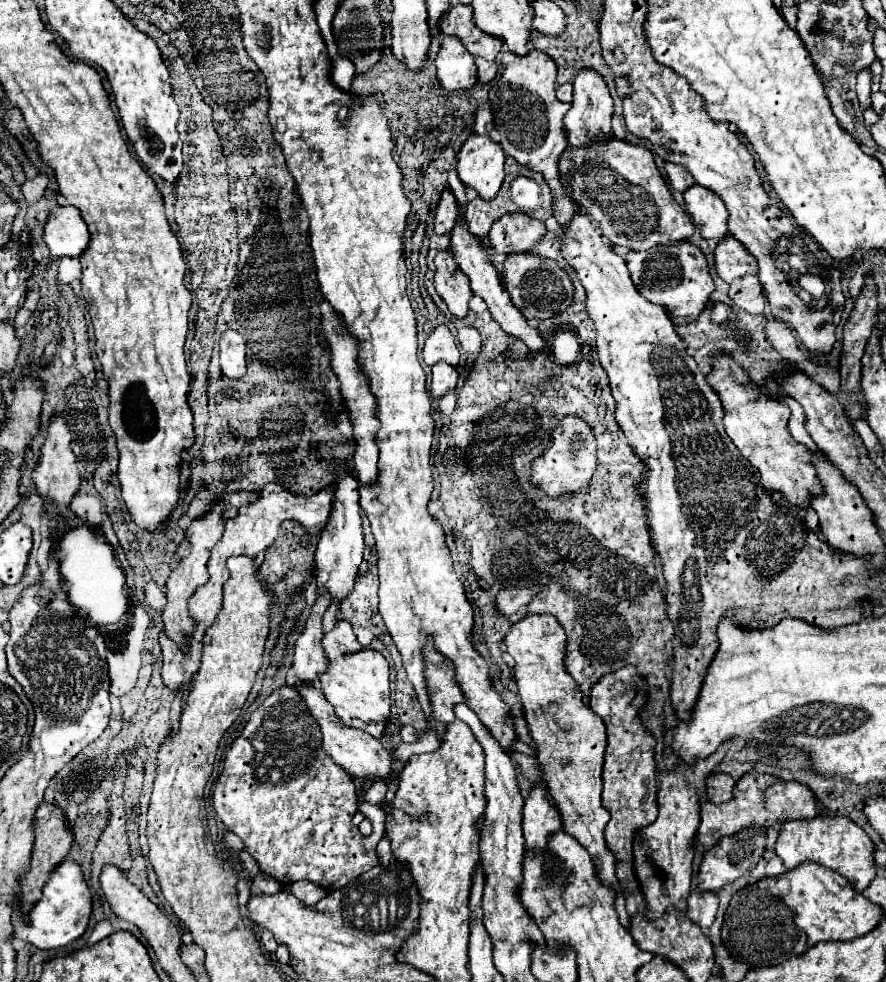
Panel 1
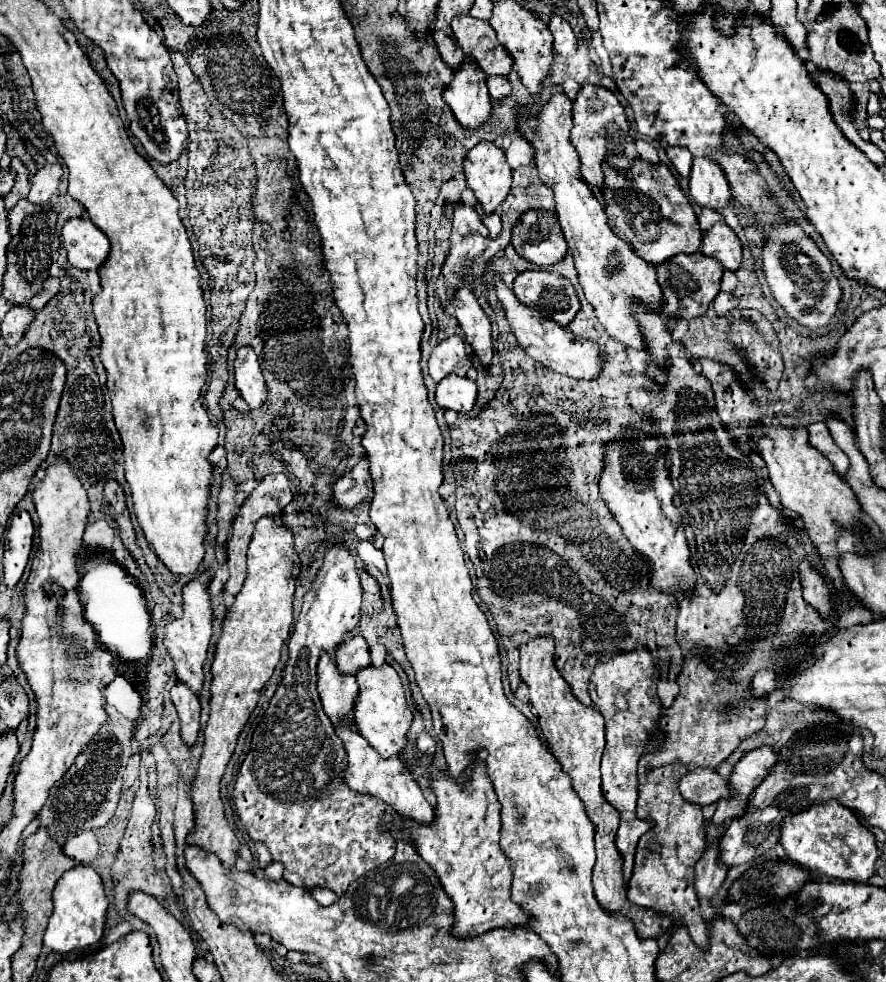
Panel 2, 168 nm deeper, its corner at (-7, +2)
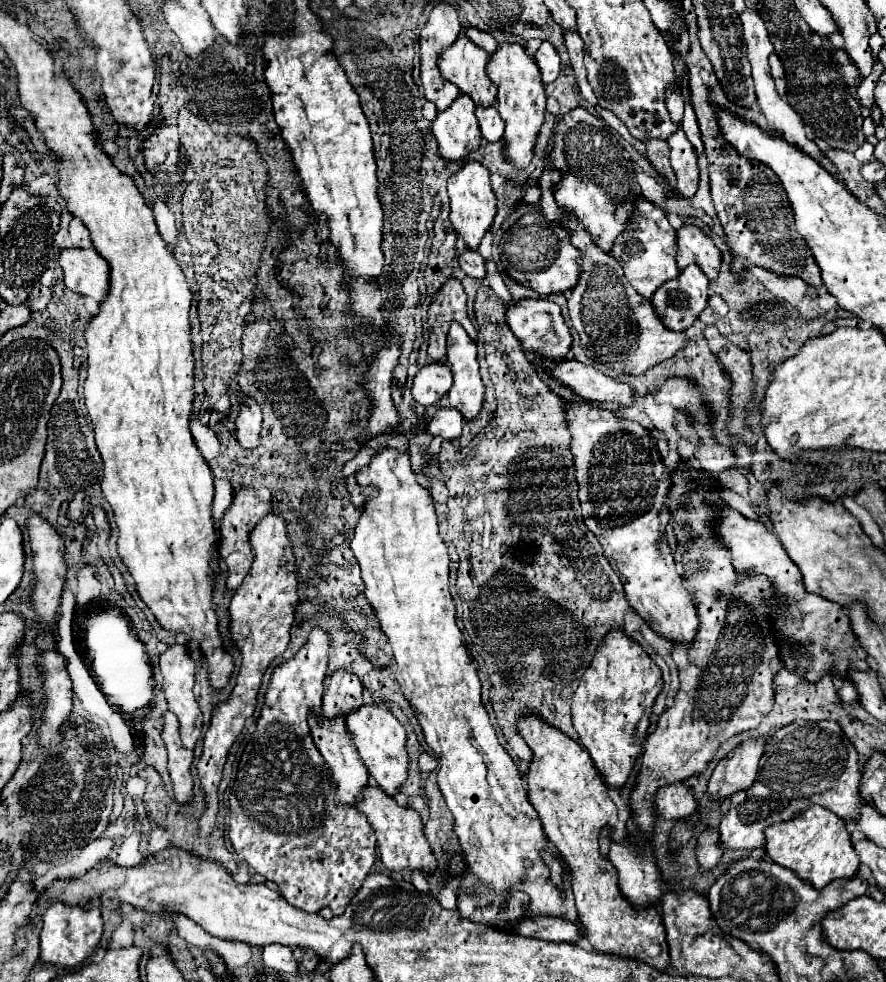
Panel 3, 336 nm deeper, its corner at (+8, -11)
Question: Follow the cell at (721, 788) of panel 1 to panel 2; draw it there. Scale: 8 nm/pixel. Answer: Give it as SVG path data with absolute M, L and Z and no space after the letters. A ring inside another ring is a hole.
M694 769L680 781L680 793L684 799L700 805L710 805L720 799L730 797L728 779L724 779L716 769Z

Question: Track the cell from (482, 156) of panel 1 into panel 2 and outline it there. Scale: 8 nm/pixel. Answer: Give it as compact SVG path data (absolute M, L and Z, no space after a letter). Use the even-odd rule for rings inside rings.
M478 143L472 147L464 159L464 173L468 187L486 213L496 211L510 193L512 169L504 151L494 143Z

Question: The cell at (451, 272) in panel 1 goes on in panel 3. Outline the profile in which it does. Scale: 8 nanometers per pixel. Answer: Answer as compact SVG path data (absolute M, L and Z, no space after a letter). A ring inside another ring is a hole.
M457 322L451 324L447 334L447 362L453 374L451 408L457 408L465 420L473 420L483 408L485 384L479 374L477 346Z

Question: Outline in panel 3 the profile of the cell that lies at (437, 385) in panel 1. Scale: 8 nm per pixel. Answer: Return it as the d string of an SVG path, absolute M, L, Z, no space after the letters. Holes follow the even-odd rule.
M443 408L439 410L433 420L427 424L427 432L433 436L441 436L445 440L455 440L461 438L461 428L463 428L463 418L455 408Z

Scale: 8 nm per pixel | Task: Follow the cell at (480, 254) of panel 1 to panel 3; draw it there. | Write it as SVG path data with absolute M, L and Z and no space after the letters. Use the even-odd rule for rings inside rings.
M577 360L549 364L549 370L553 372L553 378L567 384L585 400L603 404L631 404L633 400L633 388L629 384L621 384Z

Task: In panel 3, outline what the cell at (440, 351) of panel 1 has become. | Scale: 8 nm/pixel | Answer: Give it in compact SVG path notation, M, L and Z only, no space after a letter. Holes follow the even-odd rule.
M435 362L435 364L423 366L417 372L411 394L413 394L415 402L419 402L421 406L433 406L443 394L449 392L451 382L453 382L453 376L451 376L449 364Z

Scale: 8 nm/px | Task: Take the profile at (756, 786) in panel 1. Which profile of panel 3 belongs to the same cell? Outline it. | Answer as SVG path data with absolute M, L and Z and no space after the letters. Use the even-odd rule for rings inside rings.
M765 738L745 740L735 746L713 770L709 794L713 798L729 798L735 792L749 788L757 776L759 758L763 756Z

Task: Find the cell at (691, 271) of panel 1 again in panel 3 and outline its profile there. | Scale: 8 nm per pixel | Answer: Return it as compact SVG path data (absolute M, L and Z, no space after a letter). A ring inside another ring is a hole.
M687 266L675 280L665 282L651 298L655 312L673 332L687 330L707 306L709 280L697 266Z

